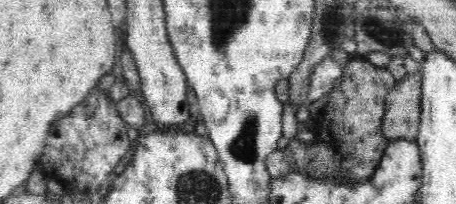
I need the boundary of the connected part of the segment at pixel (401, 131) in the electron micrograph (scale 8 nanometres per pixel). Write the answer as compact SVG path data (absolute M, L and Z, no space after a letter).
M420 73L407 76L388 92L381 119L381 131L386 139L417 139L421 122L421 80Z

